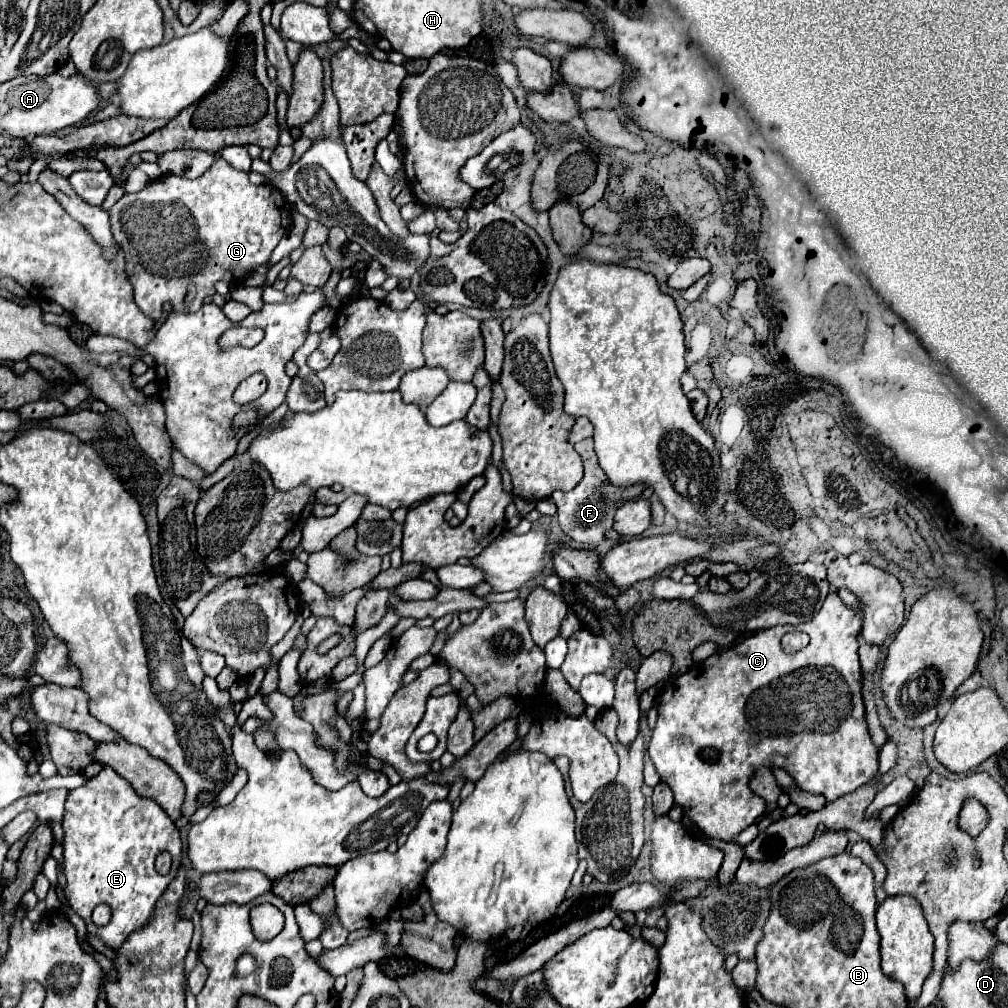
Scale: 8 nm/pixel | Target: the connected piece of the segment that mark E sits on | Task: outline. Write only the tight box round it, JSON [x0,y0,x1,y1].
[62,767,182,951]

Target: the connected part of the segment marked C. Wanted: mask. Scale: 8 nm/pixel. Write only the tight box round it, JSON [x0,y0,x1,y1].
[648,593,878,841]

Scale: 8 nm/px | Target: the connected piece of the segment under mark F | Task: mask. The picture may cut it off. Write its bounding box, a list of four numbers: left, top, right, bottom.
[552,439,642,547]

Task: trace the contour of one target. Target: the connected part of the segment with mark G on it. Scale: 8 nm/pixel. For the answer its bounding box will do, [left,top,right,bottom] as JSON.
[108,157,290,319]

